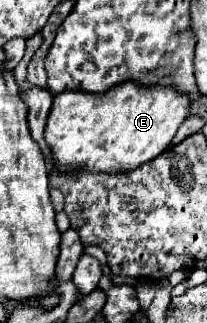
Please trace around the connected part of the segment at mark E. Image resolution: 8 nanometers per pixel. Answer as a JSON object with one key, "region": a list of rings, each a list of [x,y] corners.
{"region":[[[136,82],[118,84],[118,88],[110,88],[102,96],[62,92],[54,96],[44,140],[52,152],[54,168],[60,174],[128,172],[154,160],[170,146],[176,130],[188,118],[190,104],[188,96],[172,88],[144,88]]]}

